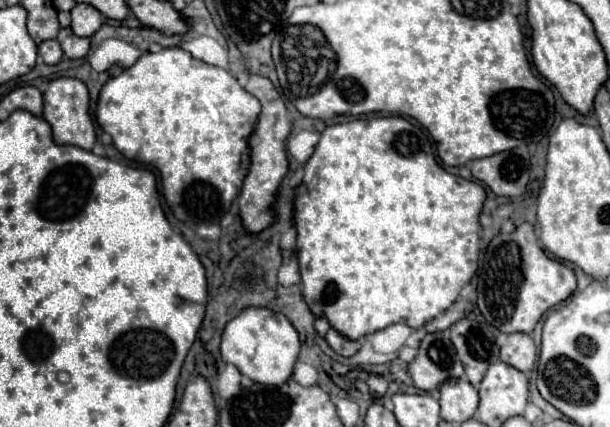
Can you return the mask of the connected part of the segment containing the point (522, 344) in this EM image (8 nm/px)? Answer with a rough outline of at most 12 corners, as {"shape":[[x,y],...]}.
{"shape":[[507,334],[501,360],[529,372],[537,348],[529,334]]}

